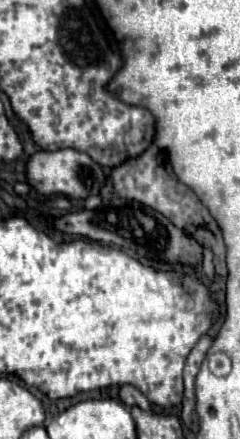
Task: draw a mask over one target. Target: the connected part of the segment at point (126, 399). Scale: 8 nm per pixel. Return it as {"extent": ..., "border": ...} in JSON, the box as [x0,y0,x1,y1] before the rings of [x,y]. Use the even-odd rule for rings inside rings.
{"extent":[120,386,152,410],"border":[[[122,386],[120,388],[120,400],[126,404],[126,406],[140,406],[142,410],[152,410],[148,398],[134,386]]]}

